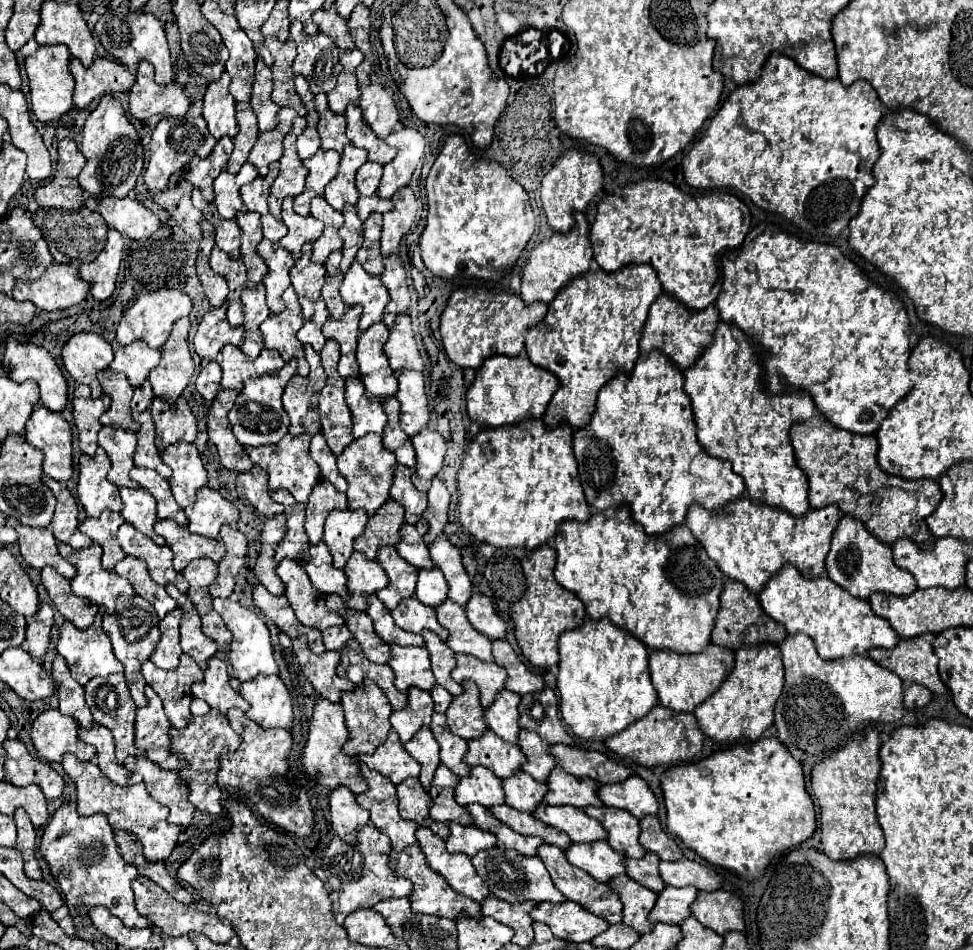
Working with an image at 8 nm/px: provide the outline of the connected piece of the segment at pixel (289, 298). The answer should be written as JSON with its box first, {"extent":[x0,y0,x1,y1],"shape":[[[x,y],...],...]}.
{"extent":[261,286,309,376],"shape":[[[289,286],[283,292],[283,302],[285,302],[285,310],[277,316],[269,316],[261,324],[261,332],[265,336],[265,348],[277,350],[285,362],[289,362],[291,358],[297,358],[299,362],[297,374],[307,376],[309,364],[303,356],[303,344],[297,340],[297,332],[303,324],[303,314],[293,286]]]}

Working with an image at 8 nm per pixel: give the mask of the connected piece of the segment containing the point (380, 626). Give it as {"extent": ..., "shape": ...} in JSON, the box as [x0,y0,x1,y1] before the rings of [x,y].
{"extent":[367,594,425,646],"shape":[[[371,594],[367,598],[369,602],[369,608],[367,608],[367,614],[371,616],[373,624],[375,624],[375,632],[389,644],[399,644],[399,646],[423,646],[425,640],[421,634],[409,634],[401,628],[397,628],[397,624],[393,622],[391,618],[391,612],[381,604],[381,600]]]}

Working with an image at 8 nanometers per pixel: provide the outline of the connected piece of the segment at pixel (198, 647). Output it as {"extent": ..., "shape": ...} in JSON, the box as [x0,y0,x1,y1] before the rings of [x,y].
{"extent":[165,584,217,670],"shape":[[[167,584],[165,590],[171,598],[175,598],[179,608],[183,610],[181,648],[185,654],[189,654],[205,670],[209,658],[213,658],[217,652],[217,644],[201,632],[201,618],[199,618],[199,612],[193,608],[193,602],[189,600],[189,596],[179,592],[173,584]]]}

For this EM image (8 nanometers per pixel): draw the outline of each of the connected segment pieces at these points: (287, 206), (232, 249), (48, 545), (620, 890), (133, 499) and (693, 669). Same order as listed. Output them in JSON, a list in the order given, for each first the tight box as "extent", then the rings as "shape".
[{"extent":[279,198,323,260],"shape":[[[291,198],[283,200],[283,222],[289,228],[289,234],[283,240],[279,240],[279,246],[289,250],[291,256],[295,260],[299,260],[301,258],[301,246],[305,242],[315,242],[323,232],[323,224],[319,220],[315,220],[313,216],[303,218],[303,216],[295,214]]]},{"extent":[205,212,241,258],"shape":[[[207,212],[205,218],[215,226],[215,242],[217,248],[227,252],[231,258],[239,258],[239,246],[241,246],[241,230],[235,220],[223,220],[217,212]]]},{"extent":[9,518,77,580],"shape":[[[9,518],[9,526],[13,526],[17,530],[21,556],[25,558],[25,562],[31,568],[41,570],[45,566],[51,566],[67,580],[71,580],[77,574],[73,564],[63,560],[61,554],[57,552],[57,540],[49,528],[21,526],[21,522],[17,522],[15,518]]]},{"extent":[609,874,657,934],"shape":[[[627,874],[617,876],[613,882],[609,882],[609,886],[619,894],[623,902],[623,922],[635,928],[639,934],[651,932],[653,924],[647,916],[653,910],[653,904],[657,902],[657,894],[631,880]]]},{"extent":[121,488,165,546],"shape":[[[121,488],[121,500],[123,500],[123,518],[129,522],[135,530],[149,536],[159,546],[165,544],[161,536],[155,534],[153,524],[157,522],[157,502],[145,488]]]},{"extent":[649,642,733,712],"shape":[[[713,642],[705,652],[689,656],[681,656],[669,650],[653,650],[649,656],[649,670],[653,686],[659,694],[659,704],[675,712],[693,712],[697,704],[701,704],[721,686],[725,676],[733,670],[733,662],[733,652],[729,652],[729,648],[719,648]]]}]

